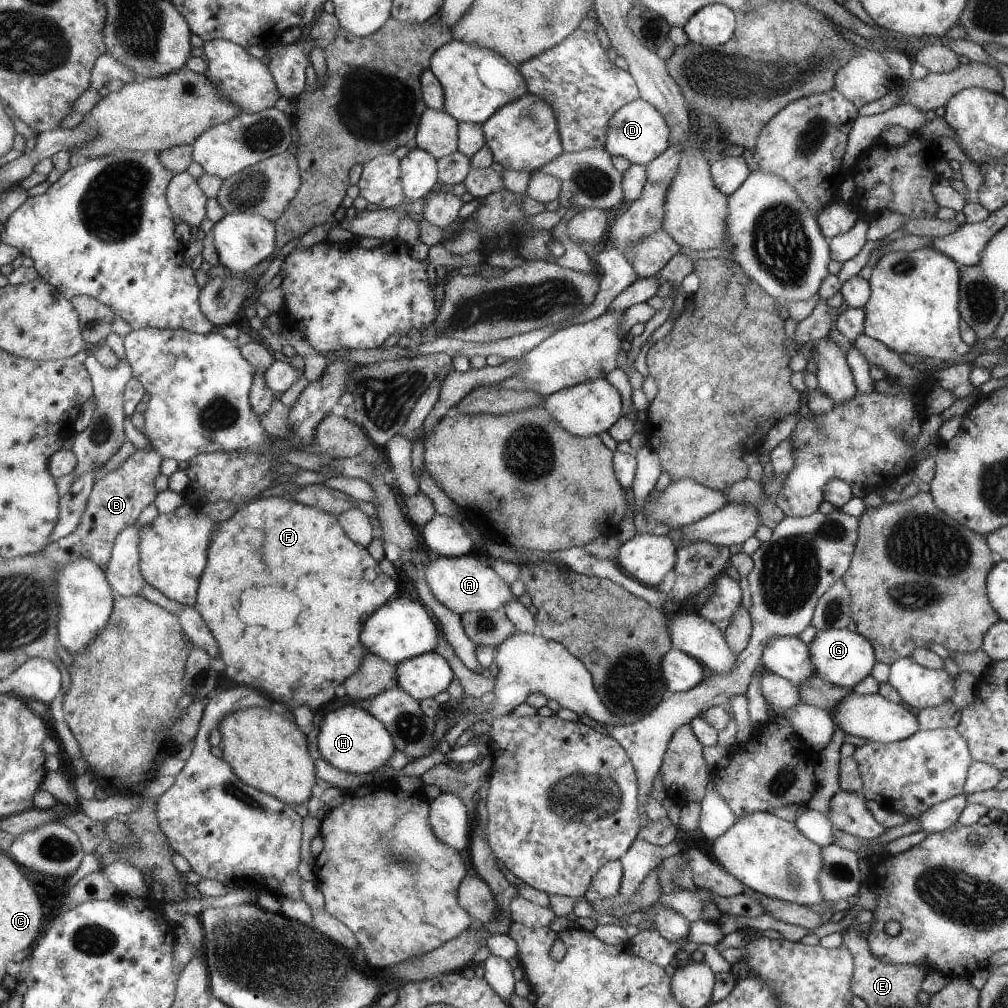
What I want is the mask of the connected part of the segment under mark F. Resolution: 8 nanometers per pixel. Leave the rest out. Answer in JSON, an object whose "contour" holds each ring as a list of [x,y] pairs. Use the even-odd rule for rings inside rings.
{"contour":[[[263,497],[257,499],[255,502],[251,502],[244,507],[239,508],[235,514],[226,521],[221,521],[216,528],[217,532],[212,536],[212,544],[209,545],[208,564],[205,572],[203,573],[200,589],[198,590],[198,599],[195,608],[203,615],[207,626],[211,628],[211,632],[215,634],[215,638],[219,640],[219,646],[221,646],[221,658],[225,660],[227,664],[227,676],[237,682],[237,684],[245,684],[245,686],[251,686],[251,688],[259,688],[263,690],[267,696],[271,696],[273,700],[279,700],[279,702],[285,702],[289,704],[291,708],[297,708],[297,706],[311,706],[313,711],[317,711],[319,706],[327,704],[329,700],[333,700],[335,696],[335,688],[338,684],[344,684],[345,679],[348,679],[357,672],[362,662],[367,656],[368,652],[364,642],[361,640],[361,630],[363,630],[363,622],[367,622],[369,617],[380,609],[388,600],[393,599],[396,596],[399,586],[393,577],[385,574],[381,570],[380,562],[373,558],[368,547],[361,546],[356,542],[353,542],[352,538],[345,532],[344,526],[341,526],[341,521],[336,515],[321,510],[320,508],[309,506],[293,499],[287,499],[285,497]],[[275,584],[283,584],[287,590],[297,590],[301,594],[301,600],[303,600],[303,612],[297,620],[297,624],[285,632],[273,632],[265,626],[247,626],[241,622],[239,618],[239,608],[241,608],[241,594],[251,588],[251,586],[275,586]]]}

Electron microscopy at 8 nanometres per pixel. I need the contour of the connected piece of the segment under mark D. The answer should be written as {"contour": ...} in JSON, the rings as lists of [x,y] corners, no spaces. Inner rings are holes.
{"contour":[[[636,99],[617,109],[607,127],[604,149],[610,156],[623,156],[630,163],[646,165],[663,153],[671,142],[671,128],[665,122],[664,116],[656,107],[651,106],[651,103],[645,102],[643,99]]]}

